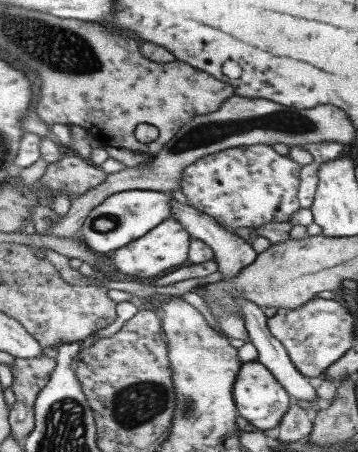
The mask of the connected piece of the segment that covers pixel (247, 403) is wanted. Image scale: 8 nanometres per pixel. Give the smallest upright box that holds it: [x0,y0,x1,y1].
[232,361,290,433]

